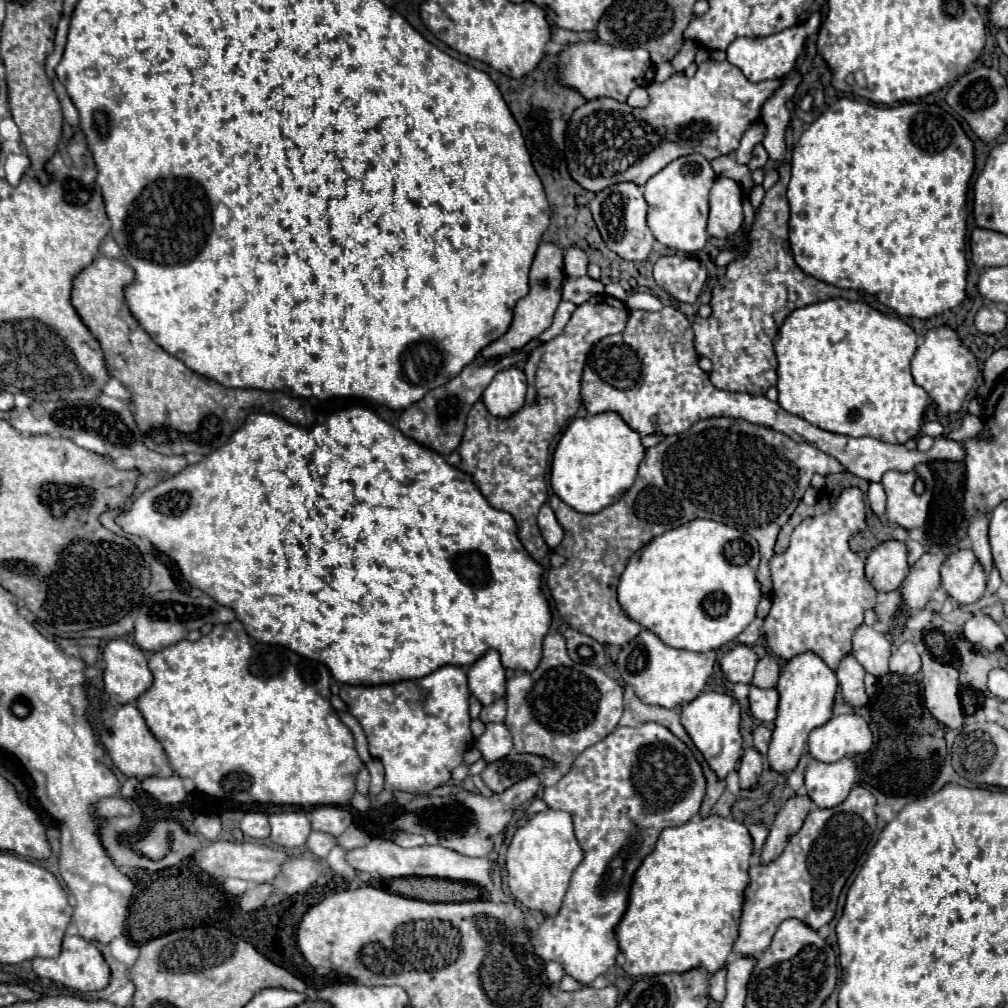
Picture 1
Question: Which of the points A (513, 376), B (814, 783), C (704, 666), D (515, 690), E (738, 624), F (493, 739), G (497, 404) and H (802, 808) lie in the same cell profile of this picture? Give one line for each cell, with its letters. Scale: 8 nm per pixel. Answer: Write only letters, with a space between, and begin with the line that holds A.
A G
B
C
D
E
F
H

